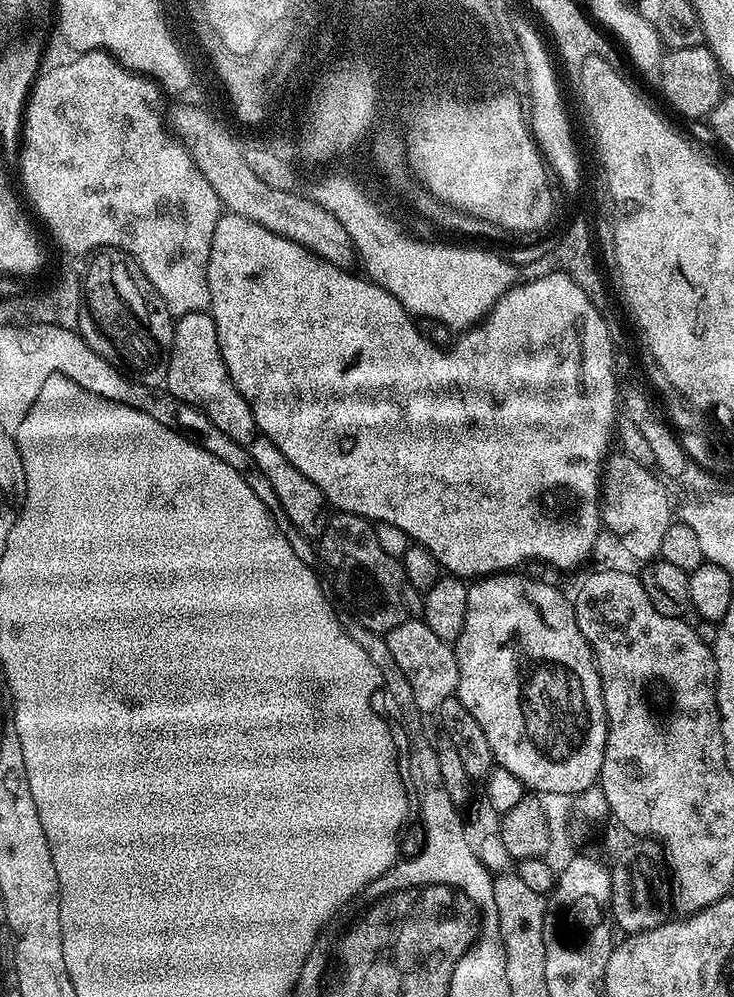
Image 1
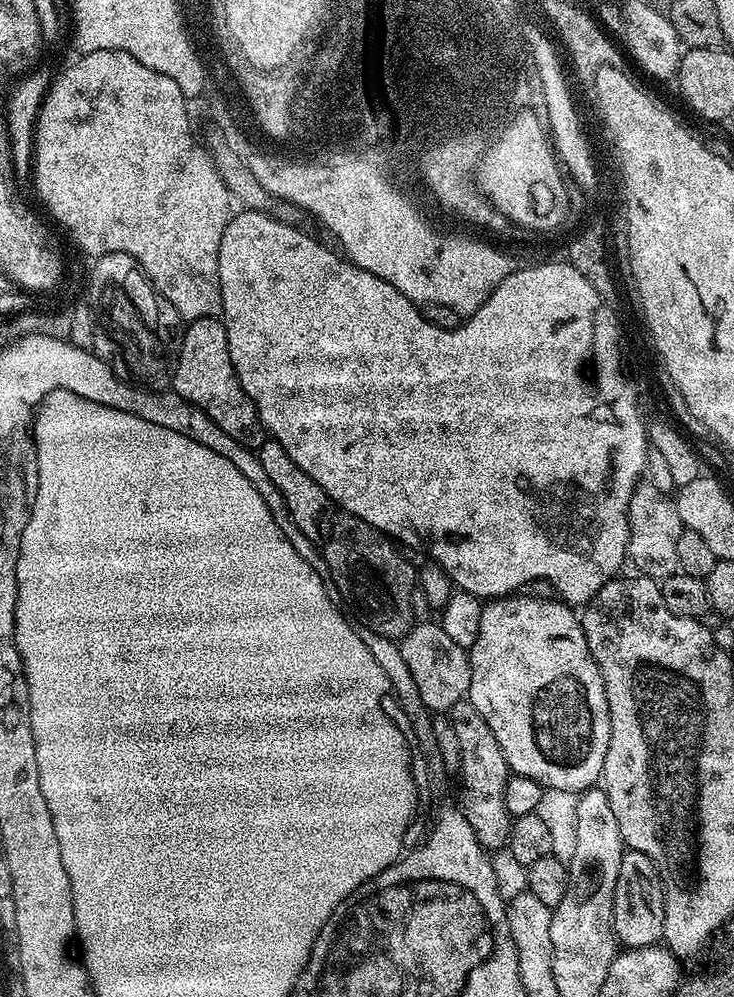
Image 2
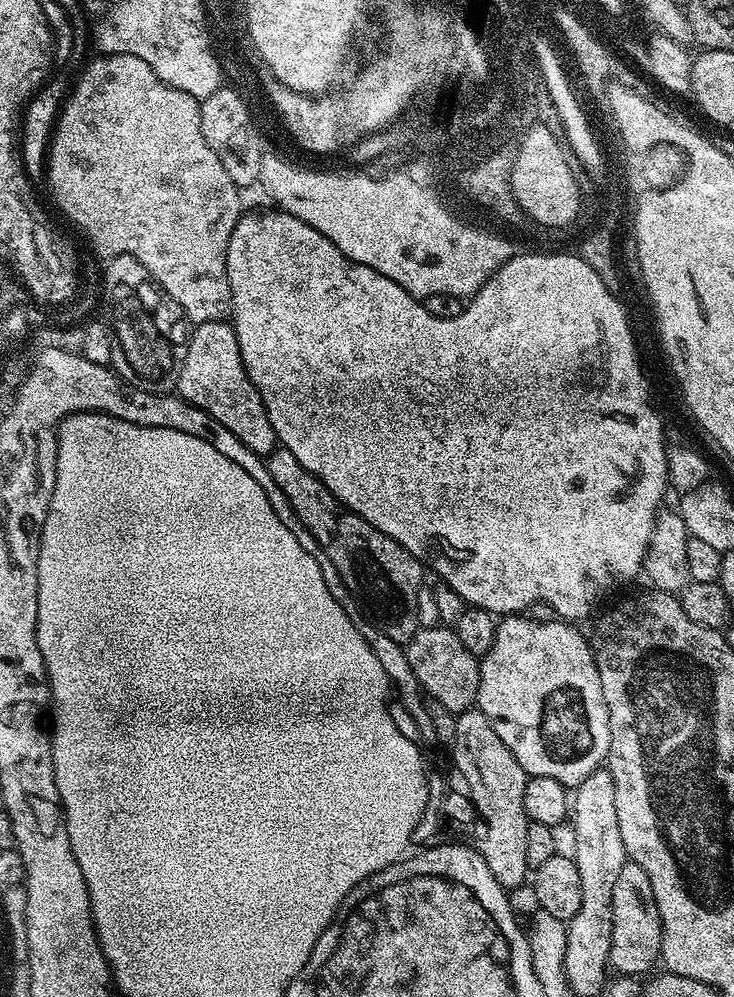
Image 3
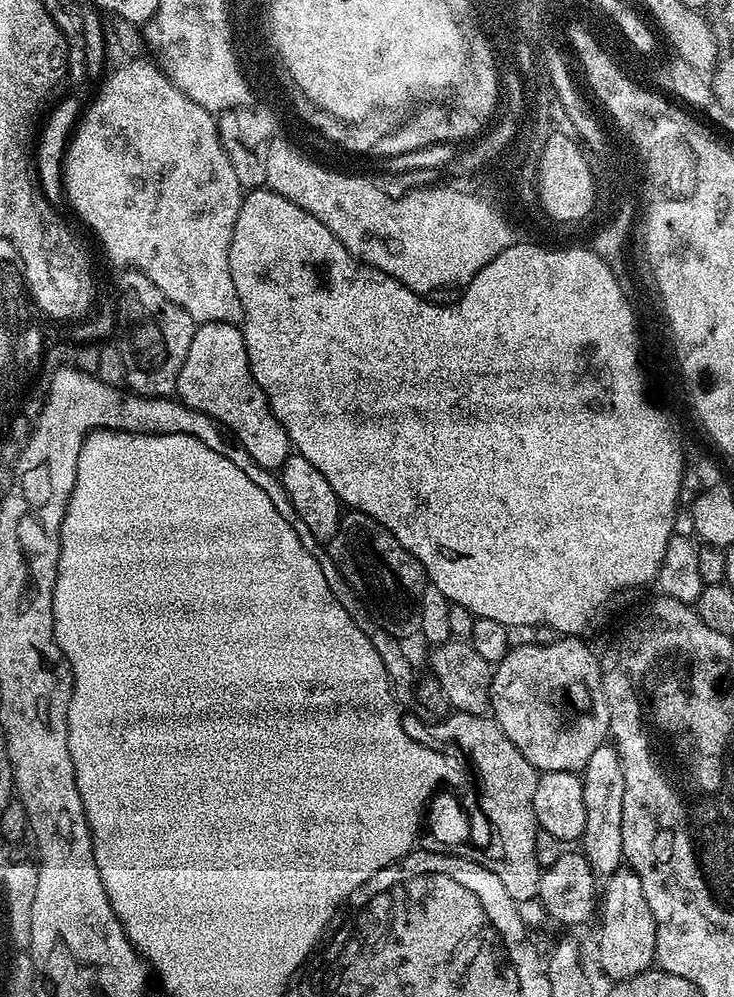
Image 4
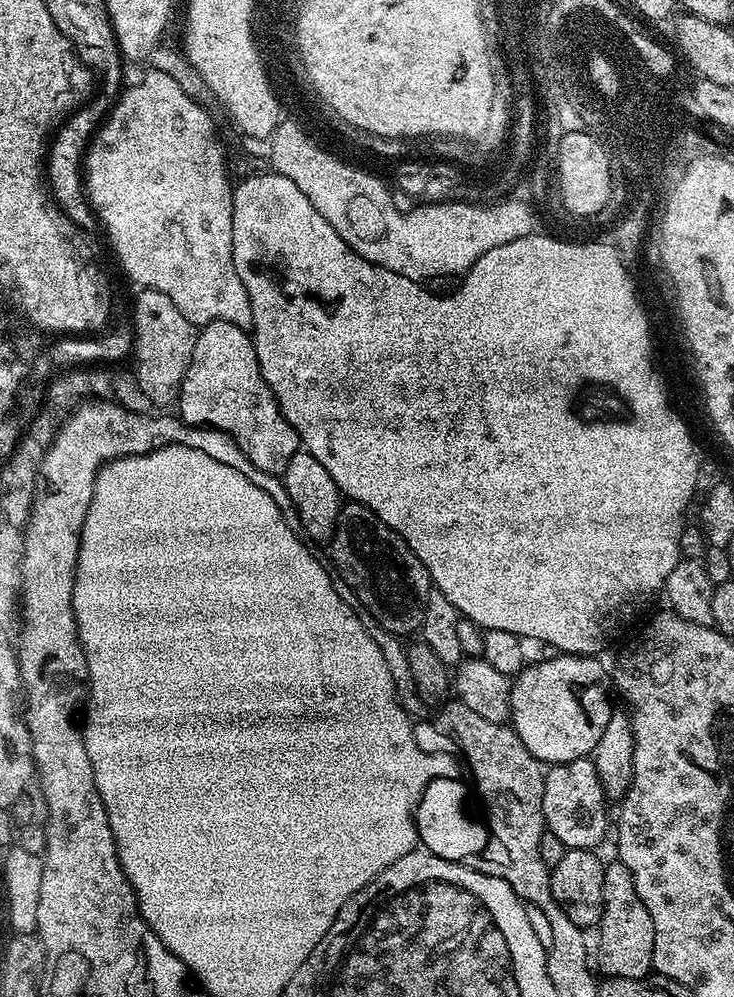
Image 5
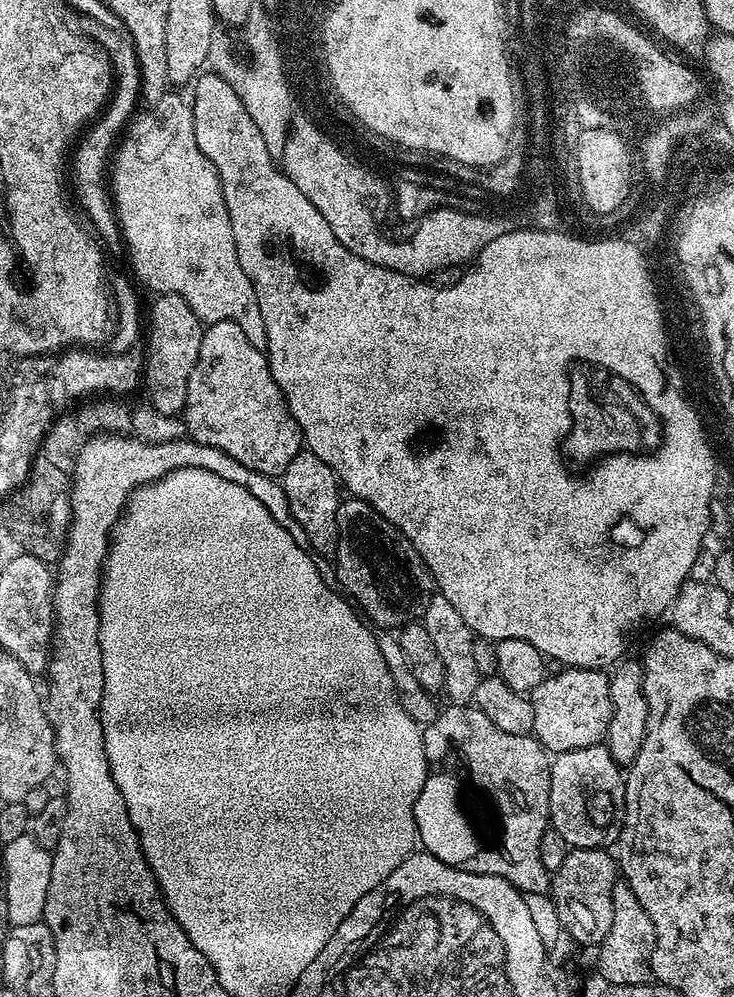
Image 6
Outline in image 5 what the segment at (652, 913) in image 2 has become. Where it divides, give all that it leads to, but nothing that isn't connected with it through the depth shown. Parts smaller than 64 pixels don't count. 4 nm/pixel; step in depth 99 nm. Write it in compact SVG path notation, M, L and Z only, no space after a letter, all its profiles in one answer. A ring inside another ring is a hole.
M619 862L604 864L599 932L600 968L605 977L642 978L653 971L654 918L650 918L650 910L646 910L642 898L638 898L630 870Z

